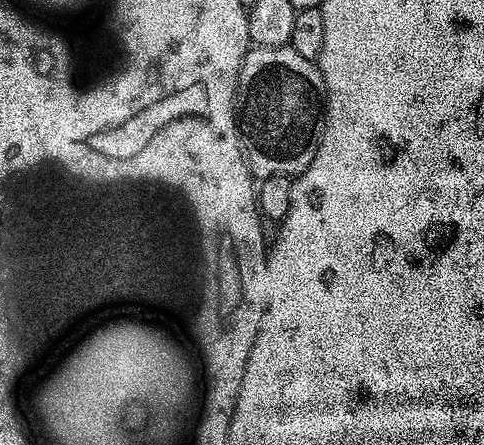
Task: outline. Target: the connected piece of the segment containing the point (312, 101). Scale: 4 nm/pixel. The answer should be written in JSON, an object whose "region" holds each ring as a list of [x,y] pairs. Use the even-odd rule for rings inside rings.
{"region":[[[292,45],[253,46],[247,53],[237,77],[237,125],[249,173],[260,180],[267,176],[294,176],[303,173],[315,160],[321,127],[325,117],[325,81],[320,65],[307,56],[299,56]]]}

